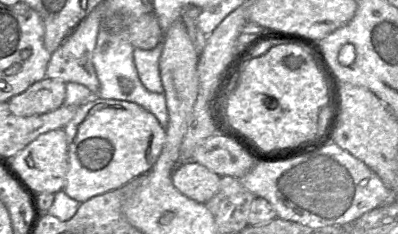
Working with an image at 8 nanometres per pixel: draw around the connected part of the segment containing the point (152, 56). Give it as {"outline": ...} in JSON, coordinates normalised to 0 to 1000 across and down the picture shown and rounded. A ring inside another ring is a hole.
{"outline":[[[410,171],[384,209],[364,214],[339,205],[334,222],[337,269],[349,338],[362,372],[384,397],[412,397],[405,346],[399,256],[410,218]]]}

